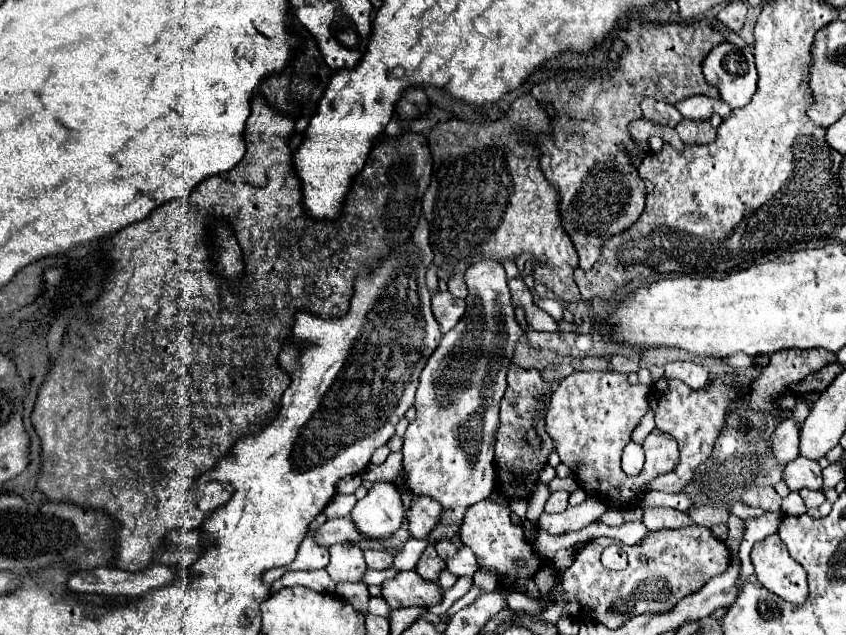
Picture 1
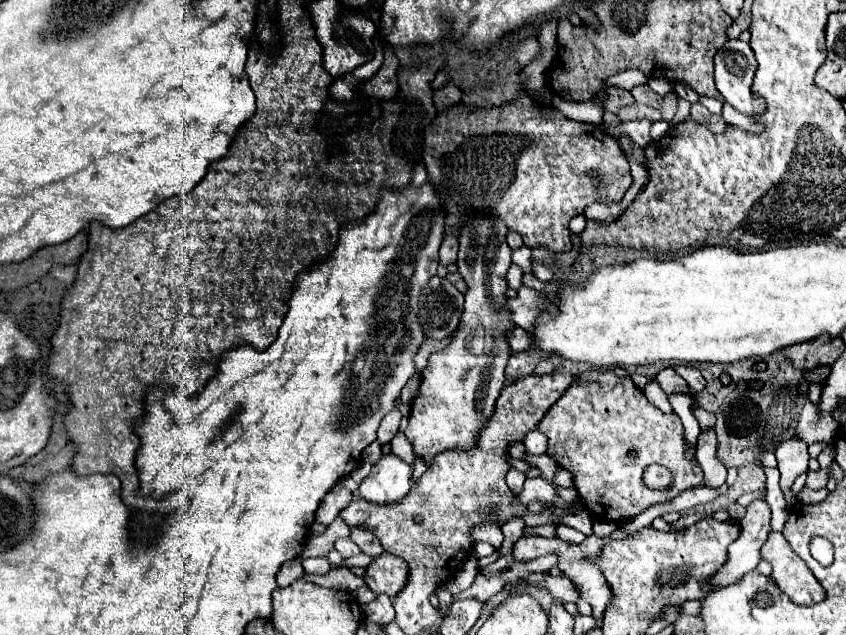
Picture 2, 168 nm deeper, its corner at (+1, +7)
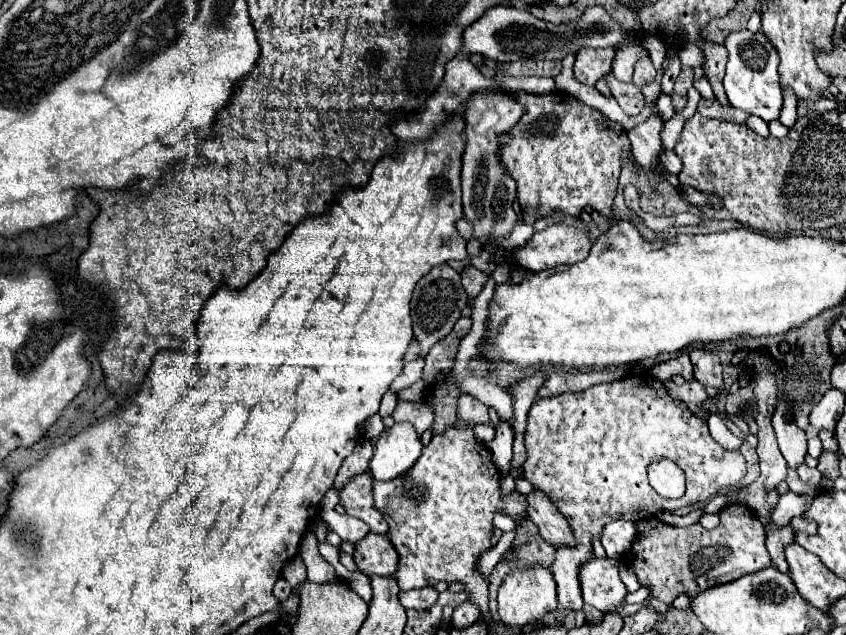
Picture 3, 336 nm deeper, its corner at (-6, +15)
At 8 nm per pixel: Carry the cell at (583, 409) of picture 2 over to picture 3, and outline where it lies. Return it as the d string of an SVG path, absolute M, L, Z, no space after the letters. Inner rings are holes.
M648 374L648 382L642 378L642 376L628 376L628 378L622 378L622 380L614 380L612 384L596 384L596 388L588 388L584 392L576 392L576 394L560 394L560 396L552 396L552 398L540 398L532 404L530 412L528 412L528 430L524 434L524 444L526 444L526 452L528 452L528 458L524 462L524 478L536 488L536 490L542 490L548 494L548 498L554 502L554 506L560 510L560 514L568 520L570 528L572 528L572 534L574 534L574 546L556 546L556 556L554 556L554 562L552 562L552 574L556 578L556 584L558 584L558 602L560 602L560 608L570 608L570 610L580 610L584 606L584 600L580 600L580 580L578 580L578 574L580 574L580 564L584 564L584 560L592 560L594 558L594 550L592 550L592 538L600 538L602 536L602 530L608 522L612 520L632 520L632 522L638 522L638 520L644 520L644 518L652 518L656 516L658 512L672 512L672 510L678 510L678 508L684 508L684 506L694 506L694 504L704 504L708 502L712 496L716 496L718 492L726 490L726 488L734 488L740 484L740 480L744 478L746 474L746 460L744 456L738 452L738 450L726 450L722 448L708 432L708 424L706 420L698 418L696 414L690 412L690 408L682 402L676 402L666 386L656 380L654 376ZM660 458L668 458L672 462L676 462L684 474L686 474L686 494L678 500L668 500L668 498L662 498L660 494L656 494L656 490L650 486L648 482L648 466L654 462L654 460L660 460Z

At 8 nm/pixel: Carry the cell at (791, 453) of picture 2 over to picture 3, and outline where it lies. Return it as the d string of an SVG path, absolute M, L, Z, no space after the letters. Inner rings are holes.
M782 400L776 402L776 410L772 414L772 426L778 438L780 452L786 458L788 466L798 468L806 456L806 434L790 420L788 404Z

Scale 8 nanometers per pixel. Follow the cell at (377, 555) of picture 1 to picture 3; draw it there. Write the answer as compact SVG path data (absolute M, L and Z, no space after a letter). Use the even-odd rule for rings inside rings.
M370 472L356 474L344 484L344 488L340 490L340 504L344 506L348 516L356 516L356 518L364 520L366 524L370 524L372 532L378 532L378 534L388 532L388 524L386 524L384 516L374 508Z

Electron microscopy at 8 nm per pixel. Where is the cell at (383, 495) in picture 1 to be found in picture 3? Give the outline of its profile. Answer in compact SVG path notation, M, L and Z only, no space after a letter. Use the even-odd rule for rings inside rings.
M396 422L378 436L370 460L370 472L374 480L392 480L412 468L420 454L422 442L416 428L408 422Z

